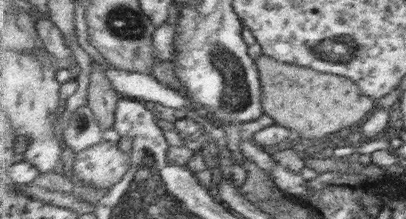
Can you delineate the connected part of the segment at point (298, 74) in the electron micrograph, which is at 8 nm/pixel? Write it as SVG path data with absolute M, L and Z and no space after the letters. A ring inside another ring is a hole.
M264 54L255 60L262 82L263 102L266 100L266 114L270 114L276 124L296 130L304 138L324 138L360 123L362 119L377 109L377 100L365 96L354 84L344 76L322 74L312 68L302 68L294 64L282 64ZM354 84L354 86L352 86Z

